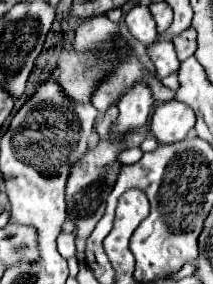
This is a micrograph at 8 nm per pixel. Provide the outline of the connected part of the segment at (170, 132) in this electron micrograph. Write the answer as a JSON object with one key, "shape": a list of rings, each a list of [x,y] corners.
{"shape":[[[173,100],[155,106],[149,132],[157,138],[159,144],[173,144],[181,142],[189,134],[189,130],[193,130],[195,123],[196,115],[193,108]]]}

